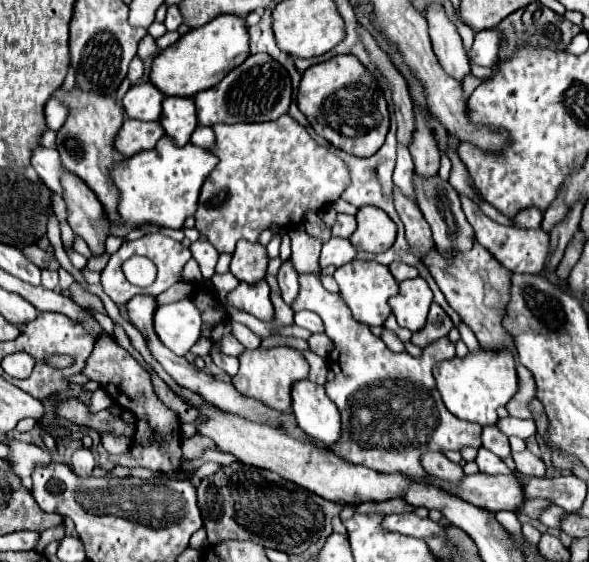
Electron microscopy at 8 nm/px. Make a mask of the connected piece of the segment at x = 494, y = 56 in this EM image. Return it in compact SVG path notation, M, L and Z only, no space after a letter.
M482 30L476 34L474 44L470 48L470 62L478 66L494 66L498 62L498 48L500 48L500 32Z

